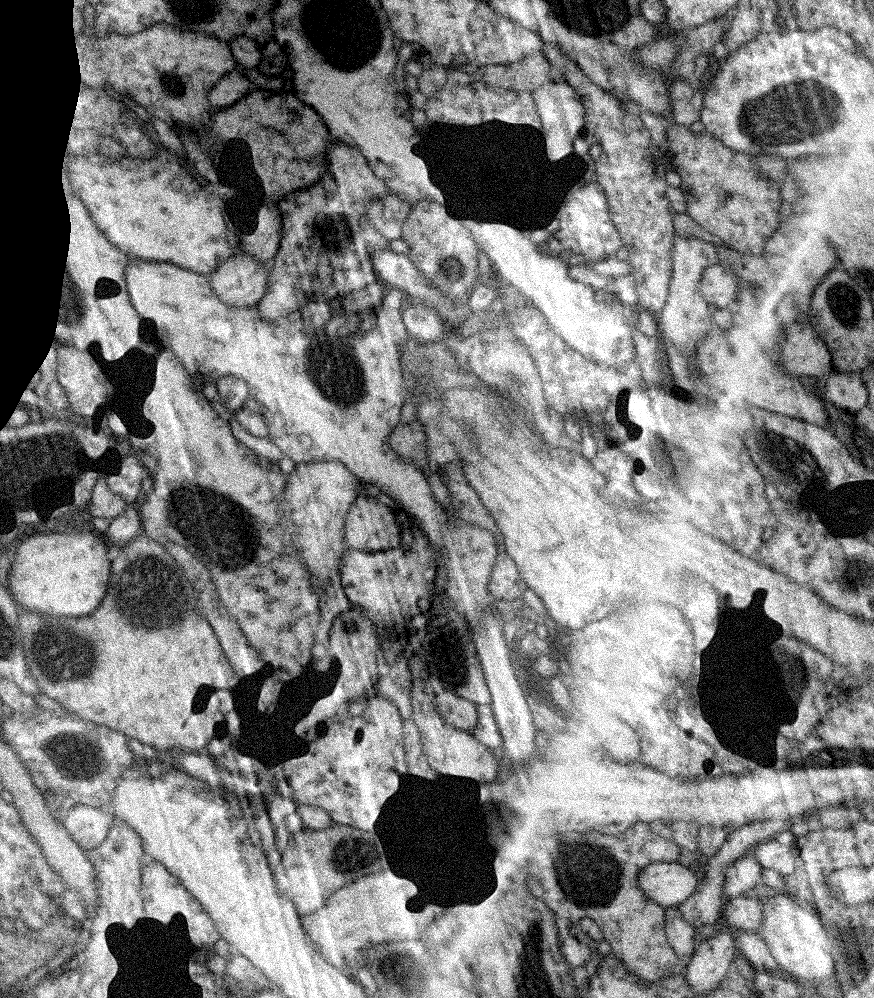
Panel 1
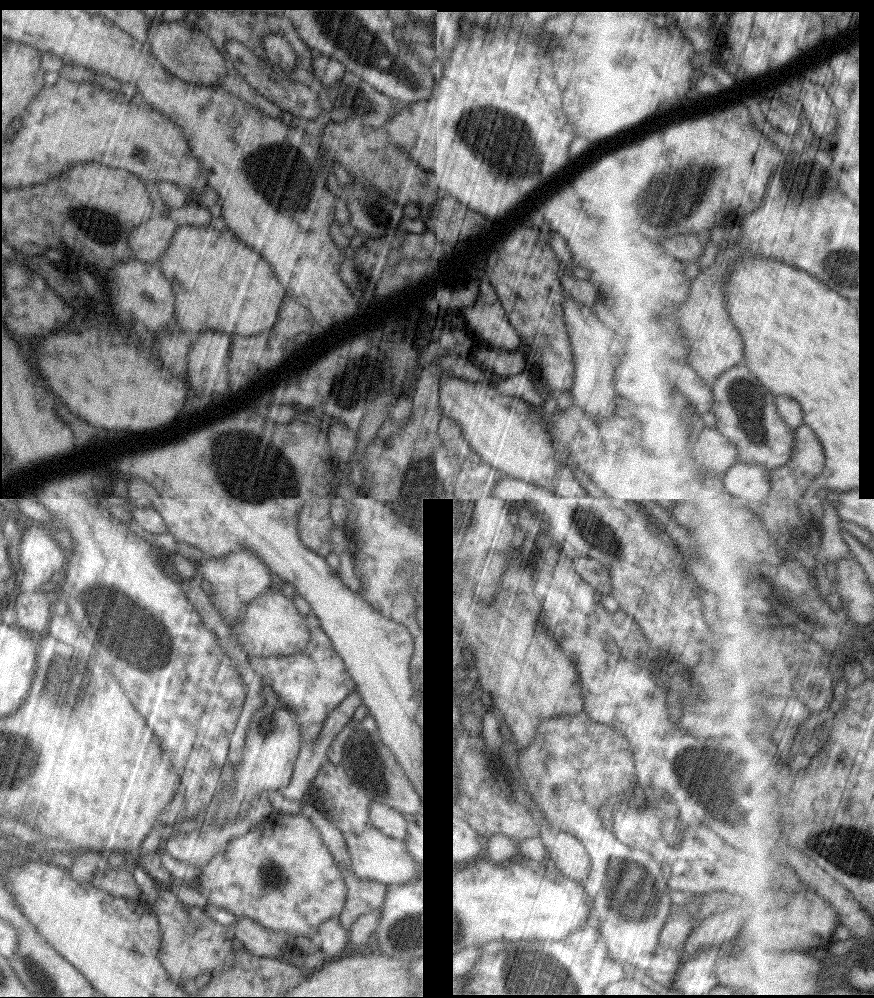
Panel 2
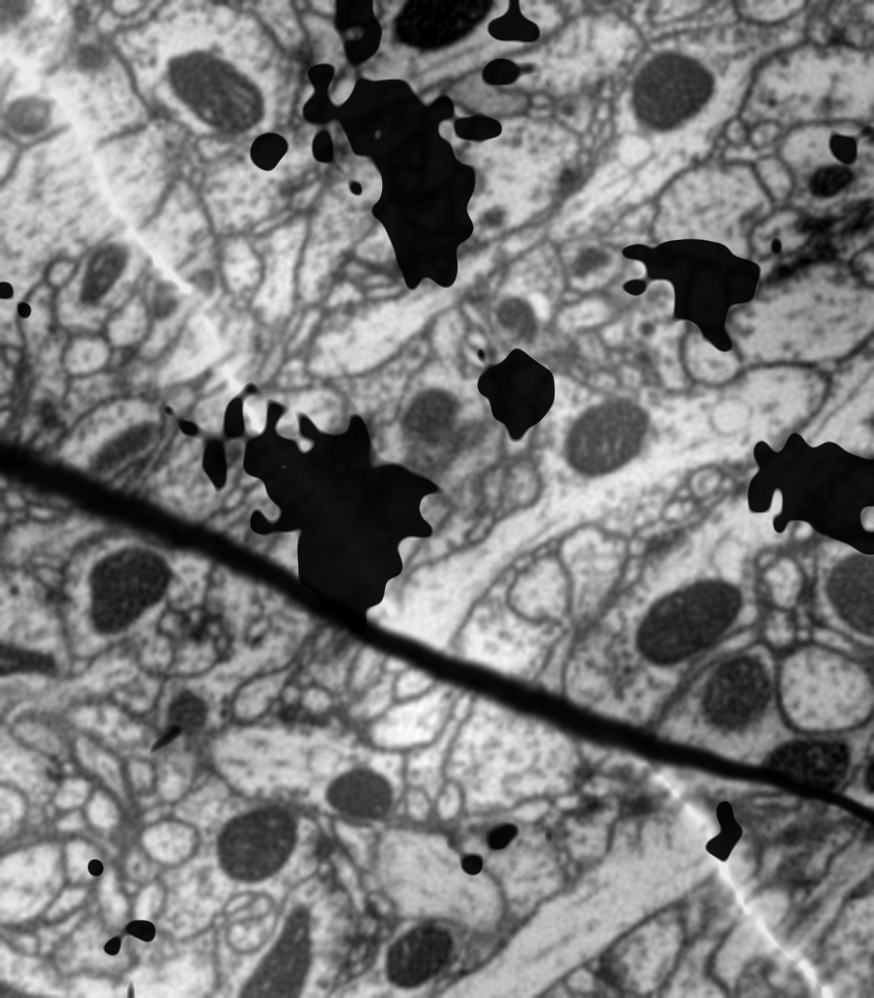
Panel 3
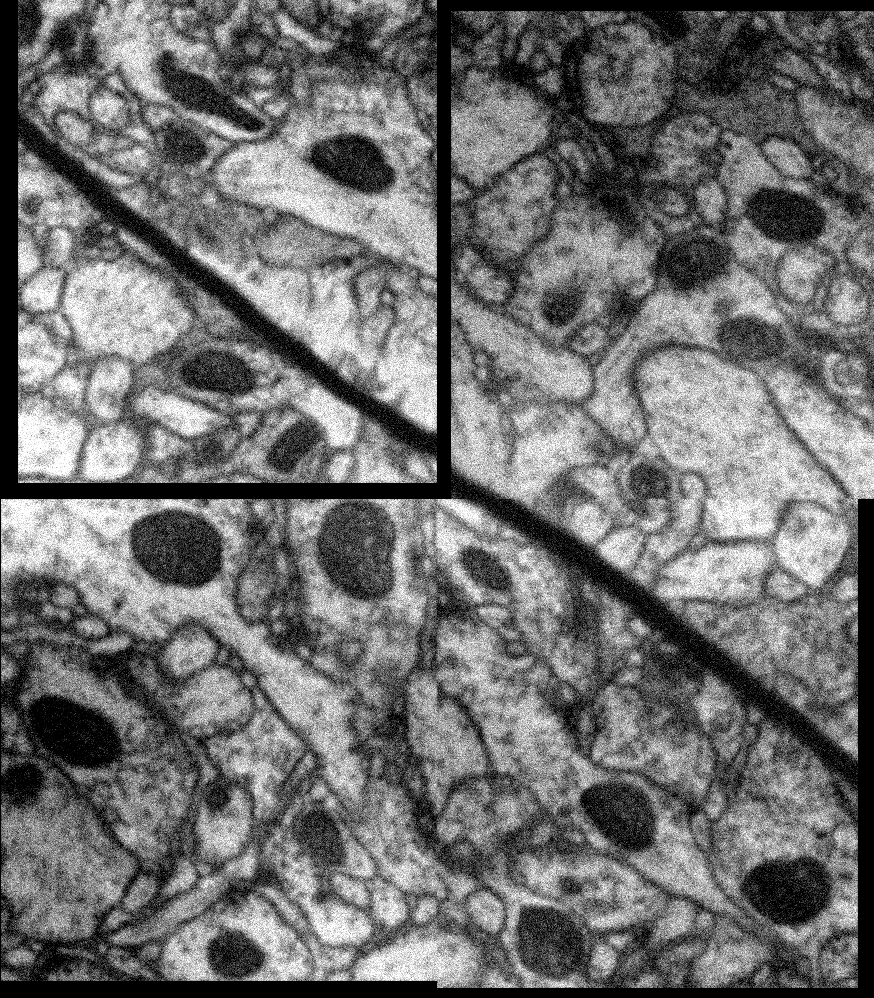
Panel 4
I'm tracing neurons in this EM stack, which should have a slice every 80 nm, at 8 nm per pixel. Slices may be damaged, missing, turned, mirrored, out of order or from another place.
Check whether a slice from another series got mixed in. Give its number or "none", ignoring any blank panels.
none

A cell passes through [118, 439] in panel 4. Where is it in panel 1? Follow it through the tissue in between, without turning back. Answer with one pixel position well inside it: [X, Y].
[242, 281]

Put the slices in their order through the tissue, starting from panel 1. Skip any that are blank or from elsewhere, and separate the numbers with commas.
1, 3, 2, 4

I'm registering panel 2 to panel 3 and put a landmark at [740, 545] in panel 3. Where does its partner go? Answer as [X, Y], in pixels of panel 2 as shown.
[83, 538]

